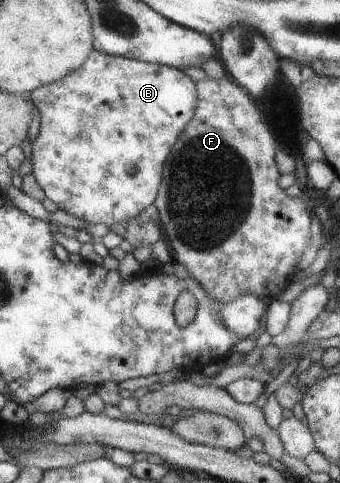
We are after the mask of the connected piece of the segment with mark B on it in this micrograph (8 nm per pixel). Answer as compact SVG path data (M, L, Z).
M92 50L78 69L68 72L64 77L56 81L35 87L30 92L29 99L38 110L38 115L40 115L38 136L31 143L31 174L35 177L44 197L48 198L58 210L80 218L88 224L104 223L109 227L112 223L118 221L127 222L130 218L137 217L142 209L148 207L154 201L164 160L172 144L178 139L180 132L185 128L186 123L190 121L195 112L197 93L194 82L182 70Z

